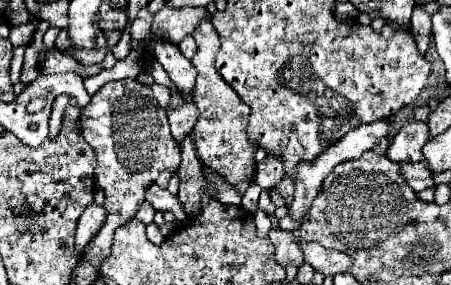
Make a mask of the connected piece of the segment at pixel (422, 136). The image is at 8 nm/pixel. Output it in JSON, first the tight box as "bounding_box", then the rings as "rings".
{"bounding_box":[387,123,429,163],"rings":[[[405,123],[401,131],[393,137],[391,147],[387,151],[387,157],[395,163],[417,163],[423,161],[423,145],[429,139],[429,127],[427,123]]]}

